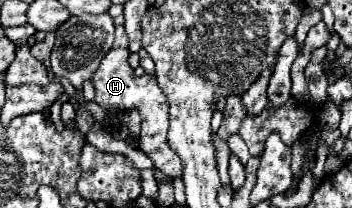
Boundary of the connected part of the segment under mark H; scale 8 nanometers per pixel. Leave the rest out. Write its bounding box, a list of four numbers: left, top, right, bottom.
[91,25,183,177]

